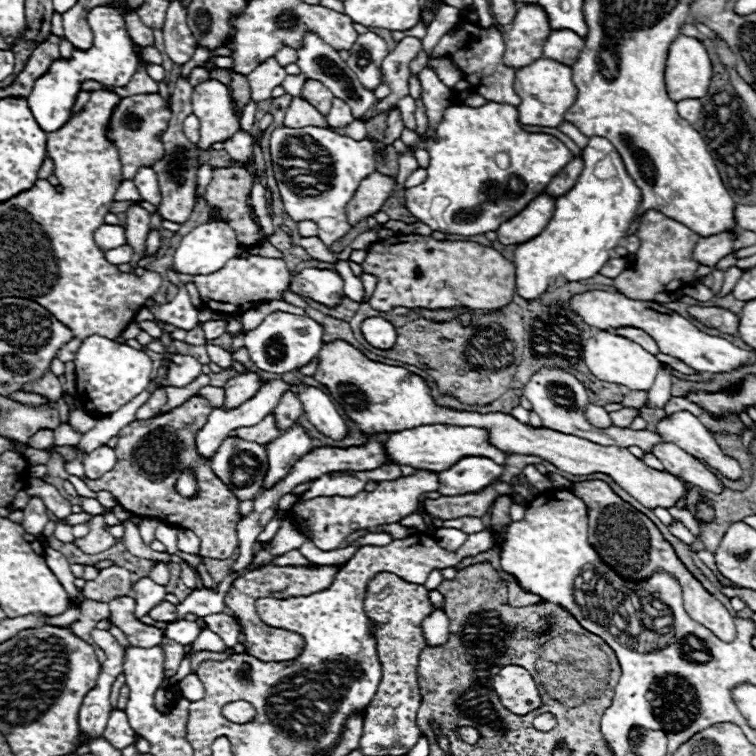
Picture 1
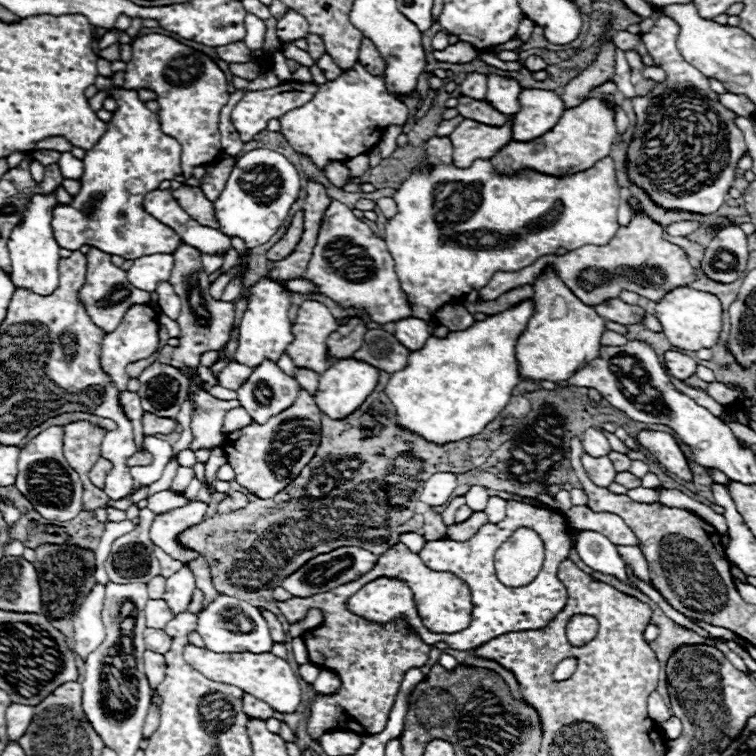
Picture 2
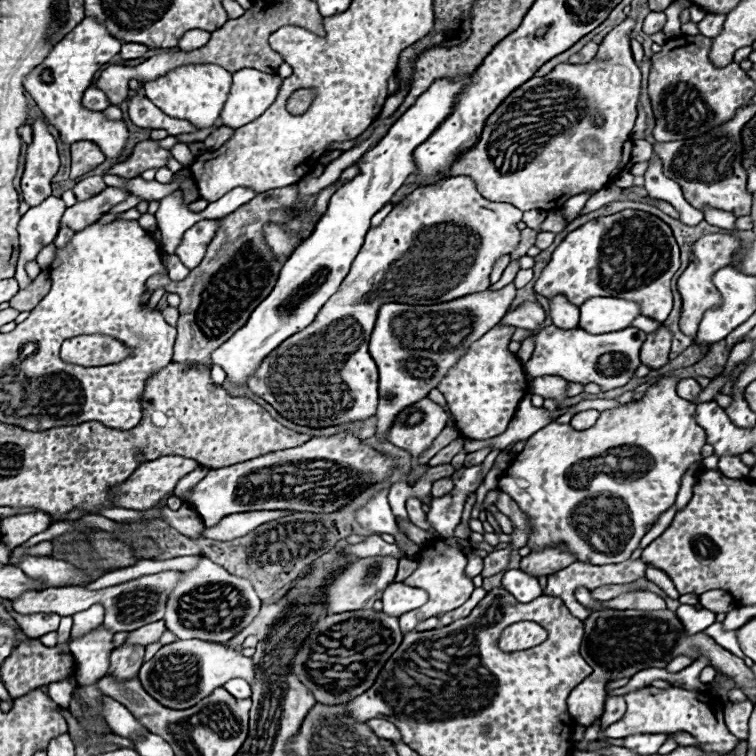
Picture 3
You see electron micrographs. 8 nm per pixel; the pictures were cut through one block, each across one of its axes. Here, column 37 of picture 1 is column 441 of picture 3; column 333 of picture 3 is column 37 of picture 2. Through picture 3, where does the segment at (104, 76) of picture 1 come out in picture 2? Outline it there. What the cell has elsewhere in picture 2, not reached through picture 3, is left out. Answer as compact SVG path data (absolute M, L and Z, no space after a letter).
M34 196L28 204L28 210L22 214L20 224L10 234L10 260L12 260L12 274L10 280L16 288L28 288L38 296L48 296L58 288L58 242L54 240L52 226L50 226L50 210L56 204L56 196Z

